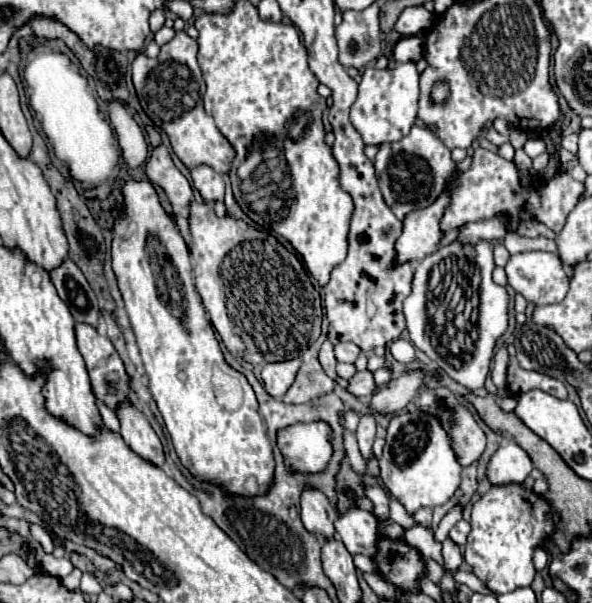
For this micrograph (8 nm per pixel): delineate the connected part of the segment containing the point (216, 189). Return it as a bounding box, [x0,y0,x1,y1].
[191,165,223,201]

